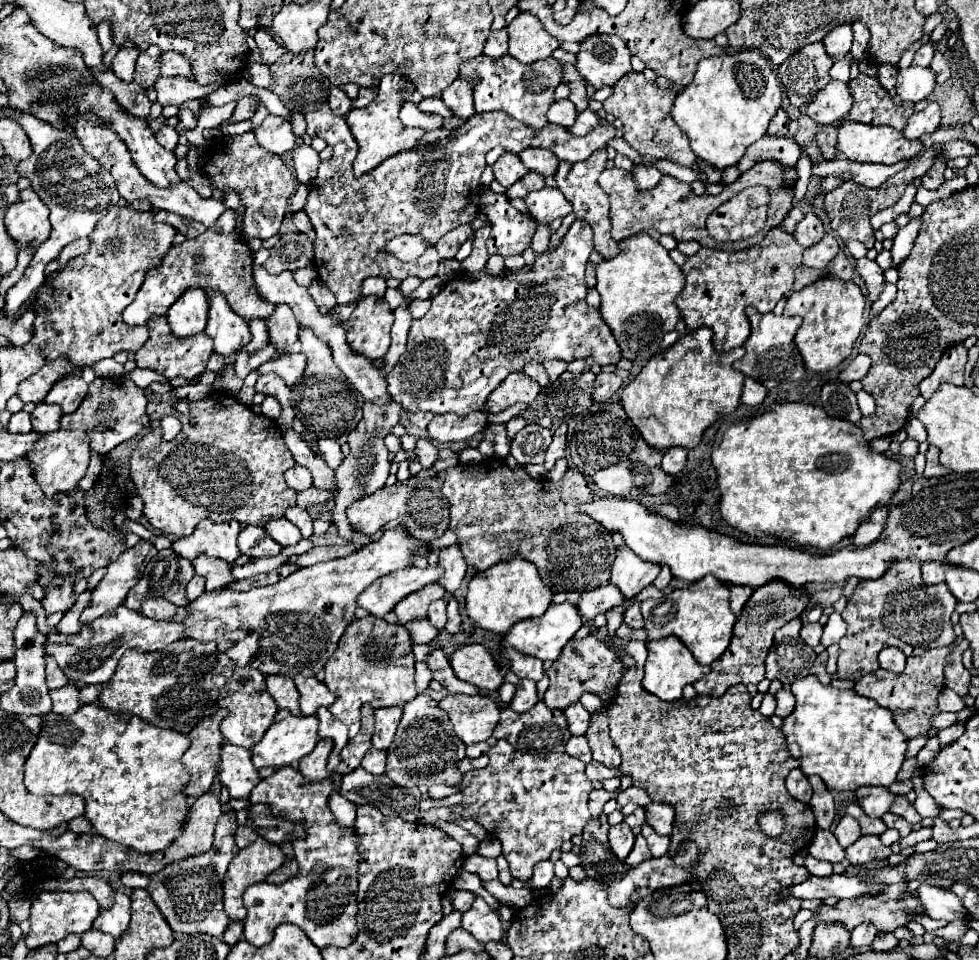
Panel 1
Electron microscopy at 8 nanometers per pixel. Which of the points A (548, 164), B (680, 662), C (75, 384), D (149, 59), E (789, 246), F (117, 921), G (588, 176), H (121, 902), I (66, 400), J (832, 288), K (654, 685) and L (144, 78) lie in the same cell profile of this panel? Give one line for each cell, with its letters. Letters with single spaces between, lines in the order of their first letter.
A
B K
C I
D L
E
F H
G
J

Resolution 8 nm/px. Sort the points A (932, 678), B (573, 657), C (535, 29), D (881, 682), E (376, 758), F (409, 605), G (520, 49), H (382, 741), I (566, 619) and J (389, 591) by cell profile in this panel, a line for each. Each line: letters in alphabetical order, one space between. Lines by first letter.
A D
B
C G
E
F
H
I
J

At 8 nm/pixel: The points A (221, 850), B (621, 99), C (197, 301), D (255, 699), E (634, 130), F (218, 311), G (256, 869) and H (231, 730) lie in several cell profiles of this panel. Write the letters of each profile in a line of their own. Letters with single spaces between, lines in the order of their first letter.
A
B E
C
D H
F
G

